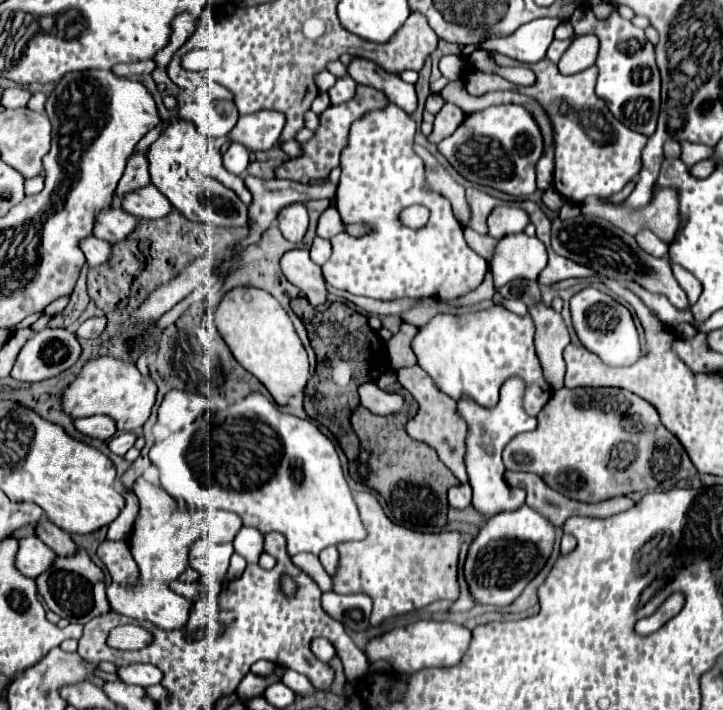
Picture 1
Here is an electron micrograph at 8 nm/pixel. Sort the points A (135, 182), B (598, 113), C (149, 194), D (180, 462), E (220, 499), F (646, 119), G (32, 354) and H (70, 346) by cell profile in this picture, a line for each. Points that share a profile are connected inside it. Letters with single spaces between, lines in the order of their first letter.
A
B
C
D E
F
G H

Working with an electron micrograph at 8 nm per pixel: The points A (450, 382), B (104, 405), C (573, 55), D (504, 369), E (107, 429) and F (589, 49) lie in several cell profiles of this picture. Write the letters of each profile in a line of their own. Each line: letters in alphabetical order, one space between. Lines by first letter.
A D
B
C F
E

